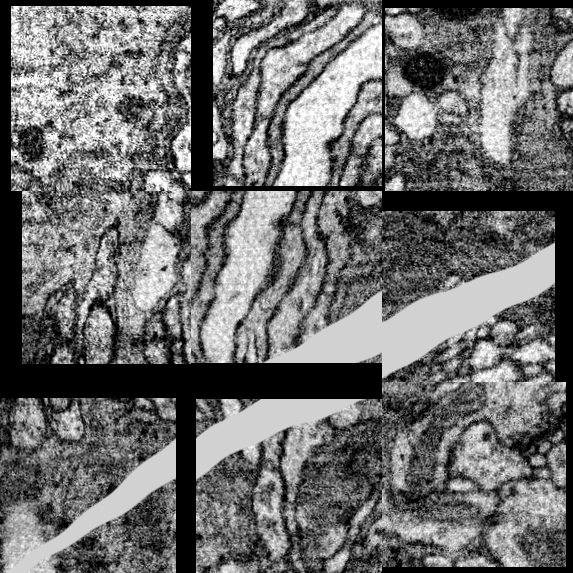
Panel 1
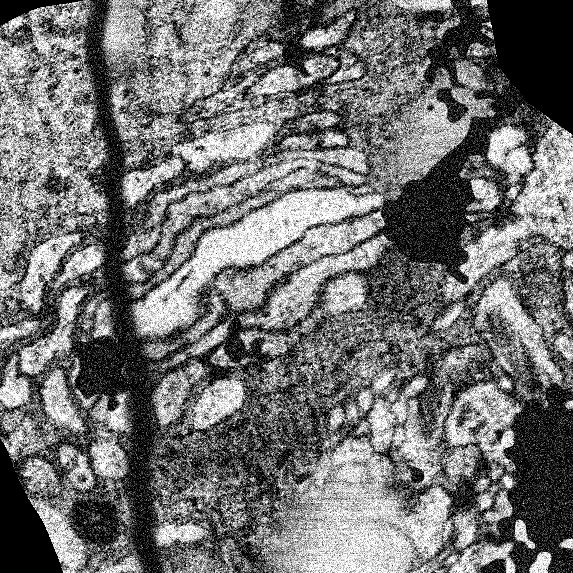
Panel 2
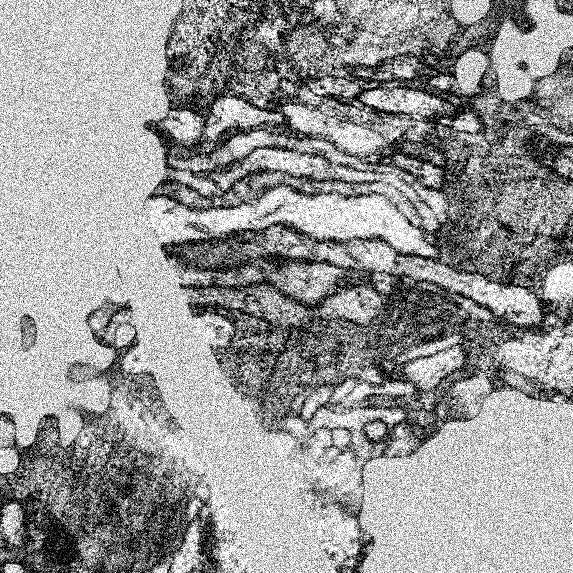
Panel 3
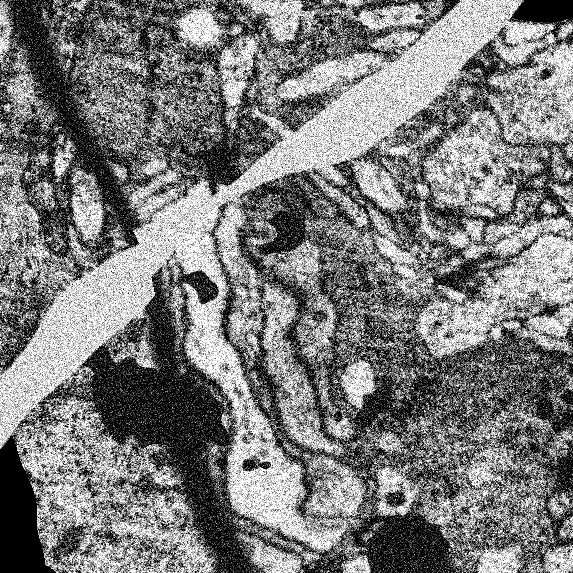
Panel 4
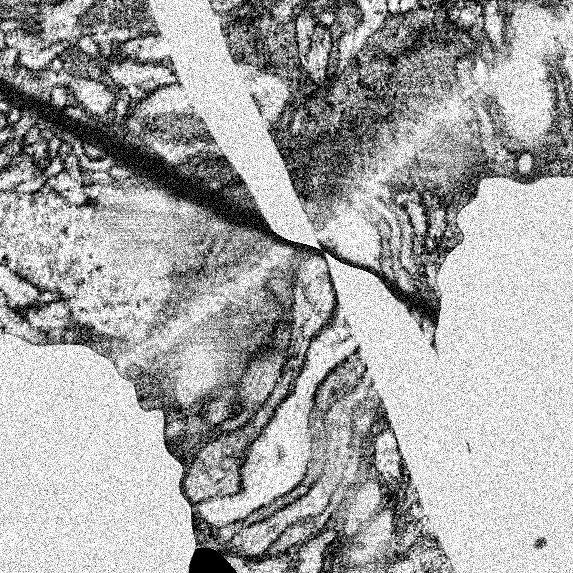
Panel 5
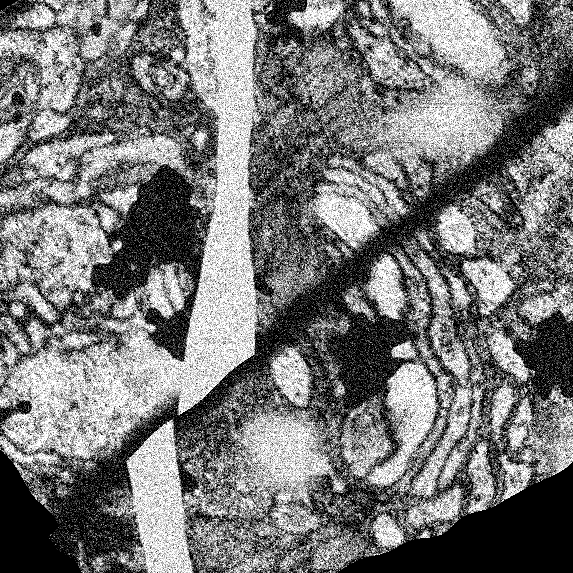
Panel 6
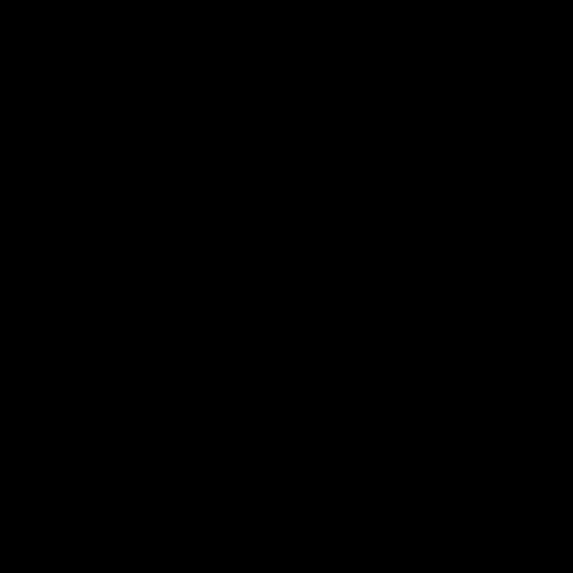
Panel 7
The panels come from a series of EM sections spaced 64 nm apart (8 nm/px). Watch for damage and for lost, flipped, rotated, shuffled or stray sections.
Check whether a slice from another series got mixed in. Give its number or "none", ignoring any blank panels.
none

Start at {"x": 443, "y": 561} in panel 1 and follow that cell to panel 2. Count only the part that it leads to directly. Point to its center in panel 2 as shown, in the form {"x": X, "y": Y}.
{"x": 564, "y": 346}

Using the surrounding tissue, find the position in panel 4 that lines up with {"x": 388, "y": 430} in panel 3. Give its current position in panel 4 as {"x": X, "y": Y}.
{"x": 446, "y": 200}

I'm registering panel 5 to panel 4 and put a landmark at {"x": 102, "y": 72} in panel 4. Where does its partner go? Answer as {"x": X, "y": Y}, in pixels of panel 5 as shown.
{"x": 428, "y": 80}

